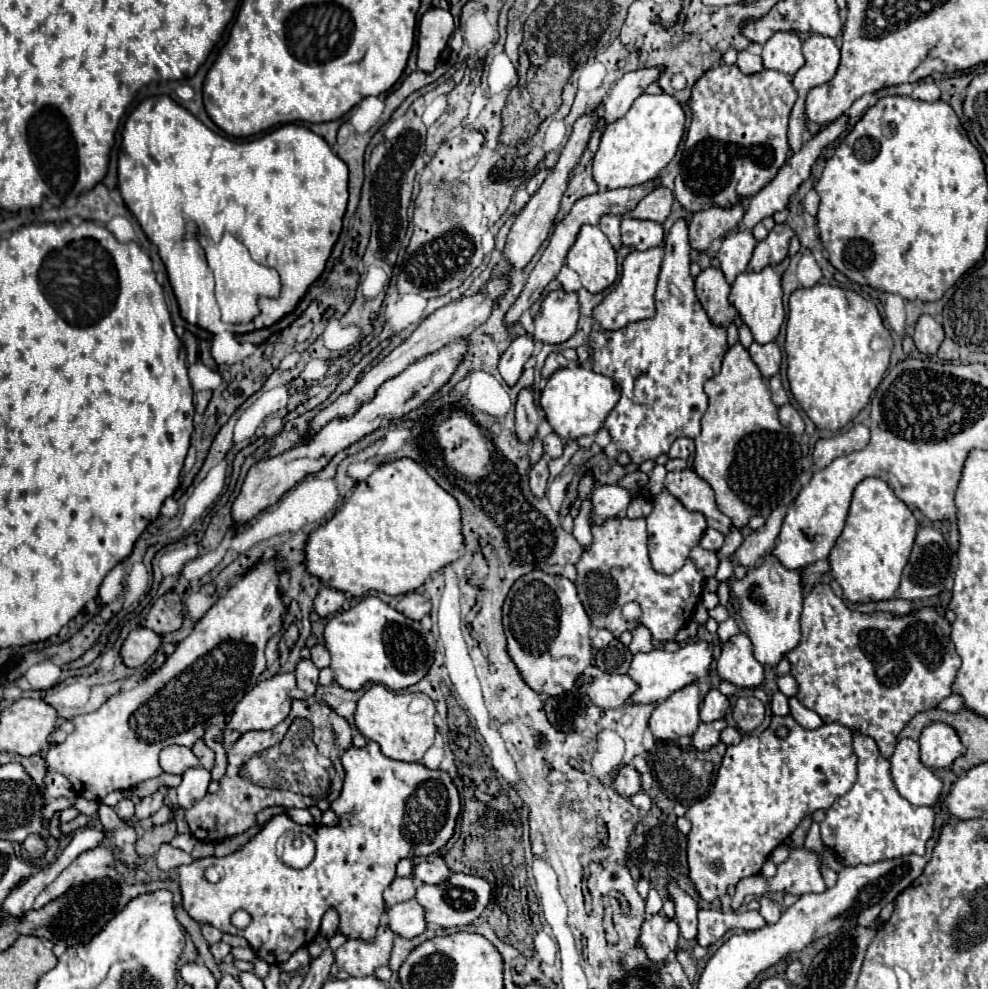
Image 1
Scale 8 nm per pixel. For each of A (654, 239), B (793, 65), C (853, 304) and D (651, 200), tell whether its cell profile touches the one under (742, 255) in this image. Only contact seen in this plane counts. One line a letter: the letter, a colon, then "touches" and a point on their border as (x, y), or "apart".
A: apart
B: apart
C: apart
D: apart

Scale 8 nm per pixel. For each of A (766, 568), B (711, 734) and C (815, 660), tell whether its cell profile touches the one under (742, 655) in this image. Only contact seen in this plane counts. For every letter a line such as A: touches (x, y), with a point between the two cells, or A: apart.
A: touches (752, 648)
B: apart
C: apart

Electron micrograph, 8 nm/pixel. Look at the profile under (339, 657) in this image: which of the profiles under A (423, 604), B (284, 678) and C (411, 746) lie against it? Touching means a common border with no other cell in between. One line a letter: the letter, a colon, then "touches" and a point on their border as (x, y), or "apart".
A: touches (405, 614)
B: apart
C: touches (385, 686)

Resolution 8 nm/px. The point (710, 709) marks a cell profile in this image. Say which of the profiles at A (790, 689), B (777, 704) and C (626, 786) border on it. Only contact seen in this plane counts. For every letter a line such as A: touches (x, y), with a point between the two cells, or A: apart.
A: apart
B: apart
C: apart

